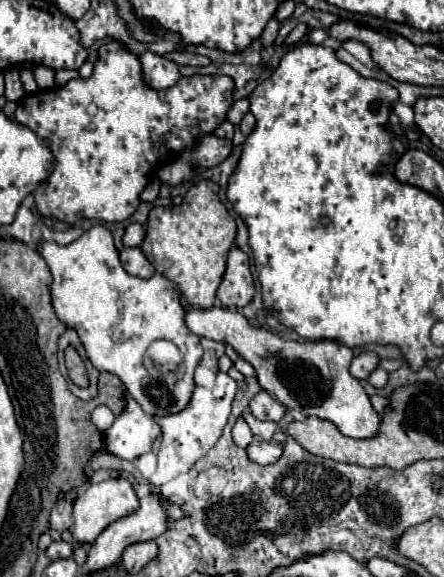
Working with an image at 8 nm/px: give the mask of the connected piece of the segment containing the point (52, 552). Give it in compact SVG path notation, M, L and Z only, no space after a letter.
M63 540L49 544L49 558L51 558L51 560L69 558L71 552L73 552L73 544L67 544L67 542L63 542Z

